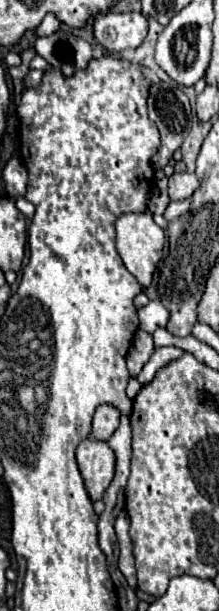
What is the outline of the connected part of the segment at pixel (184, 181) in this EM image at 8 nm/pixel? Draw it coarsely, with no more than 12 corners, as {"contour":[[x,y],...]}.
{"contour":[[174,173],[168,183],[172,201],[188,199],[198,187],[194,173]]}

